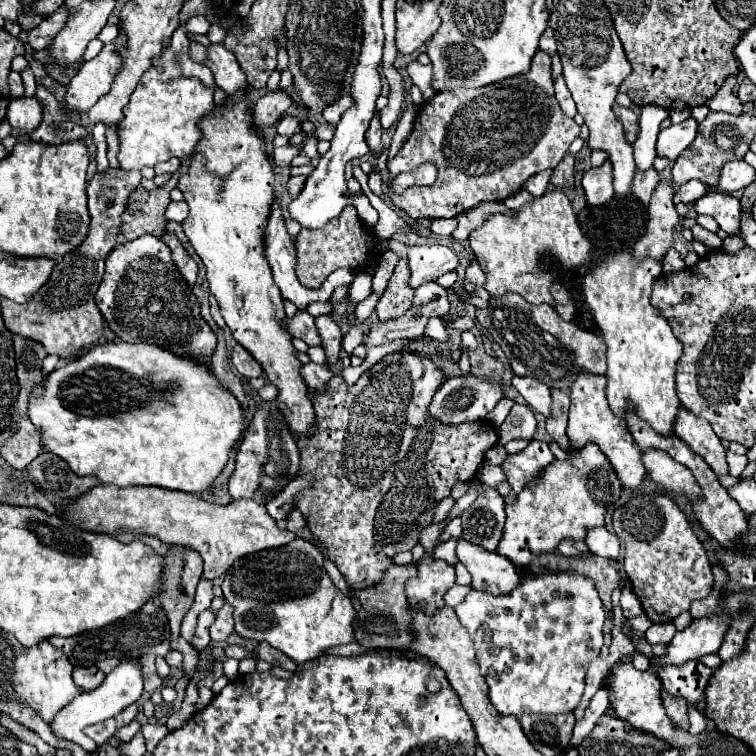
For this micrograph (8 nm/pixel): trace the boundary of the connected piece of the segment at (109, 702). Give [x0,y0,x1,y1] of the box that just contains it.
[50,658,144,752]

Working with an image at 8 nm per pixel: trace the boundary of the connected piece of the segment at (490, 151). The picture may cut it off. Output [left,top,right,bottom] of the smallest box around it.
[388,52,580,220]

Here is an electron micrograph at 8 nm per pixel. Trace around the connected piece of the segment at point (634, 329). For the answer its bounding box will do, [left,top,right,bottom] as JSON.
[582,252,684,436]

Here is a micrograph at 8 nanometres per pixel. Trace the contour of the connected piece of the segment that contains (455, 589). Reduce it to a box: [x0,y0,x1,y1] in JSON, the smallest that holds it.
[444,584,474,606]

